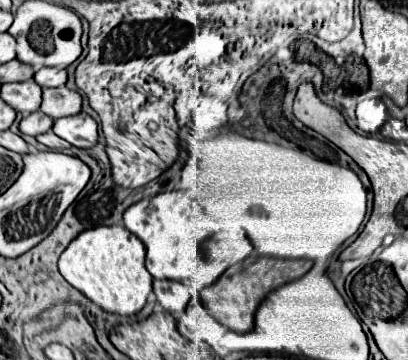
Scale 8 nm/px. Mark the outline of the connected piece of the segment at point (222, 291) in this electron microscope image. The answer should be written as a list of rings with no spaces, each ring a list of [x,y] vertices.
[[[248,256],[244,262],[228,268],[220,280],[204,287],[200,292],[201,301],[210,316],[234,332],[250,332],[254,328],[254,314],[262,298],[278,286],[304,276],[312,268],[312,260],[286,260],[268,256]]]

